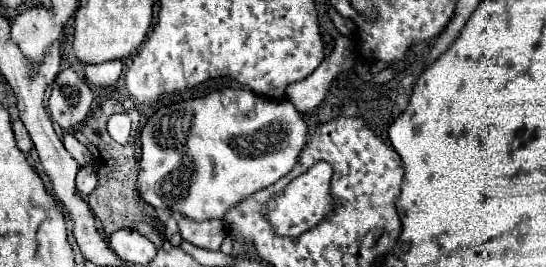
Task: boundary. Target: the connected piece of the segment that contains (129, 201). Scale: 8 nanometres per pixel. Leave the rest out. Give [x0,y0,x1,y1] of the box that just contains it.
[74,100,146,234]

